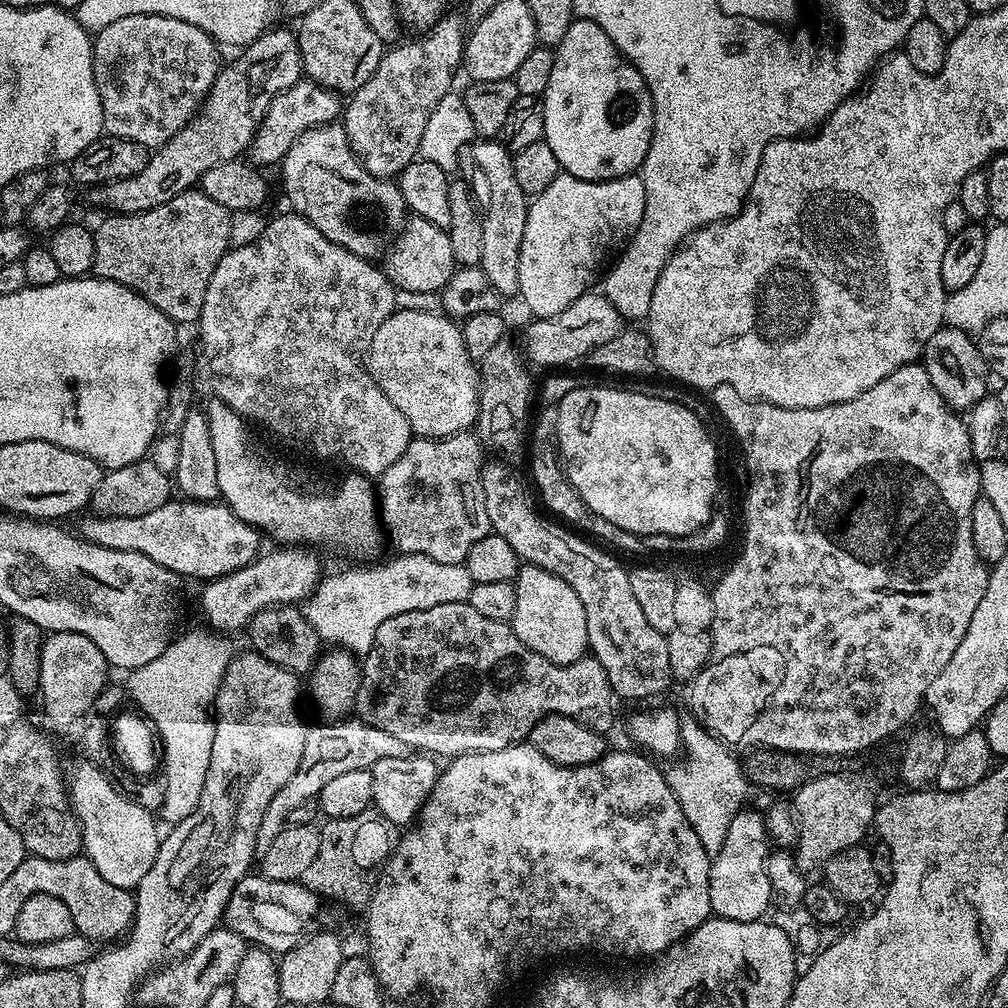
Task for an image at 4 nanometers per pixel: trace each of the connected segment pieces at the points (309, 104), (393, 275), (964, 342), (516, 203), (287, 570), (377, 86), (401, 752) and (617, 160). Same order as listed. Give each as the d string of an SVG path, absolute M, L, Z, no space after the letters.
M301 78L297 84L290 86L290 90L278 94L274 102L270 102L270 110L266 110L252 139L251 163L256 166L261 166L260 164L279 165L284 159L286 150L290 150L290 146L294 146L296 139L306 134L306 130L316 128L320 124L333 123L341 115L342 100L341 104L340 100L341 97L337 93L307 78Z
M412 216L404 221L404 228L396 237L394 247L383 257L382 267L388 275L388 281L399 290L439 292L446 282L450 282L458 265L454 250L450 250L447 231L434 226L434 222L426 222L426 218Z
M947 326L939 328L924 347L922 363L930 374L930 382L934 382L934 390L938 390L945 404L953 410L971 410L983 396L989 395L988 363L982 358L979 343L967 332Z
M476 138L466 149L470 185L476 208L482 222L482 258L478 267L490 278L490 286L498 290L502 298L515 297L520 291L518 282L518 258L522 250L522 234L526 234L529 197L524 195L518 178L514 178L513 153L496 138Z
M276 546L273 549L273 552L257 555L245 568L209 580L201 587L204 589L200 592L200 608L208 619L209 629L220 634L247 629L254 614L280 604L299 605L315 592L322 579L320 560L312 553L315 551L304 546Z
M445 14L435 27L431 28L420 40L413 44L397 43L385 51L382 62L378 62L378 70L356 92L351 93L349 102L342 112L342 123L354 154L362 162L362 166L371 176L381 178L399 177L401 170L412 160L417 159L422 142L422 133L426 131L426 122L430 122L430 114L434 114L434 106L442 102L447 92L453 91L452 79L462 68L464 59L464 42L466 39L466 20L463 15Z
M345 718L335 722L319 722L311 725L306 734L306 746L302 750L302 762L298 762L298 770L293 776L270 798L265 812L262 814L262 823L258 826L256 835L257 849L269 848L282 834L288 824L290 813L298 810L303 804L311 805L319 797L322 786L328 785L333 778L347 774L349 770L371 769L378 758L402 758L409 755L410 749L406 742L386 734L386 730L372 728L366 721L359 718Z
M573 19L566 38L555 45L554 70L542 99L546 118L544 141L554 150L554 158L558 158L563 171L583 180L620 180L639 173L652 145L654 102L642 74L638 74L636 67L614 46L602 26Z

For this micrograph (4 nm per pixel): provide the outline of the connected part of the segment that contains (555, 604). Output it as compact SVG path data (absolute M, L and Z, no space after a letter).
M524 564L514 581L516 597L514 598L514 614L510 621L514 634L527 648L534 650L534 654L542 654L555 664L569 664L578 662L589 651L588 635L586 634L586 610L562 582L550 570L542 570L533 564Z

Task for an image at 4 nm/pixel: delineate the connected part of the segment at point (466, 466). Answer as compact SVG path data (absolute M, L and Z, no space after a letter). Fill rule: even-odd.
M469 430L438 440L414 438L402 458L378 477L378 511L383 531L404 554L422 554L439 564L462 564L470 546L490 535L482 498L482 445Z

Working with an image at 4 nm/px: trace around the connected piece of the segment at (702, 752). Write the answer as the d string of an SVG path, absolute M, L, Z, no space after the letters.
M694 718L681 719L680 743L688 760L667 769L668 785L674 798L678 798L678 806L682 806L682 814L686 814L686 822L694 826L694 834L698 834L698 842L702 842L702 850L706 850L711 858L722 850L722 842L726 842L726 833L730 831L730 822L734 822L734 818L749 803L749 777L741 762L736 761L732 753L735 751L720 737L707 732Z

